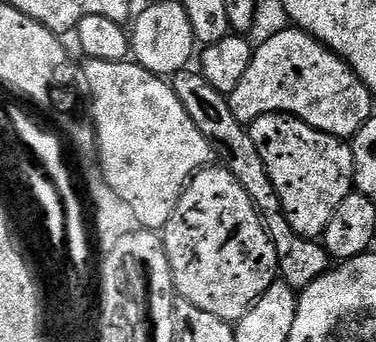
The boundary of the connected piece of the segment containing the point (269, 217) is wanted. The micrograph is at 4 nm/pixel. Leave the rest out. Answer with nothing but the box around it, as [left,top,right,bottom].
[170,68,330,292]

